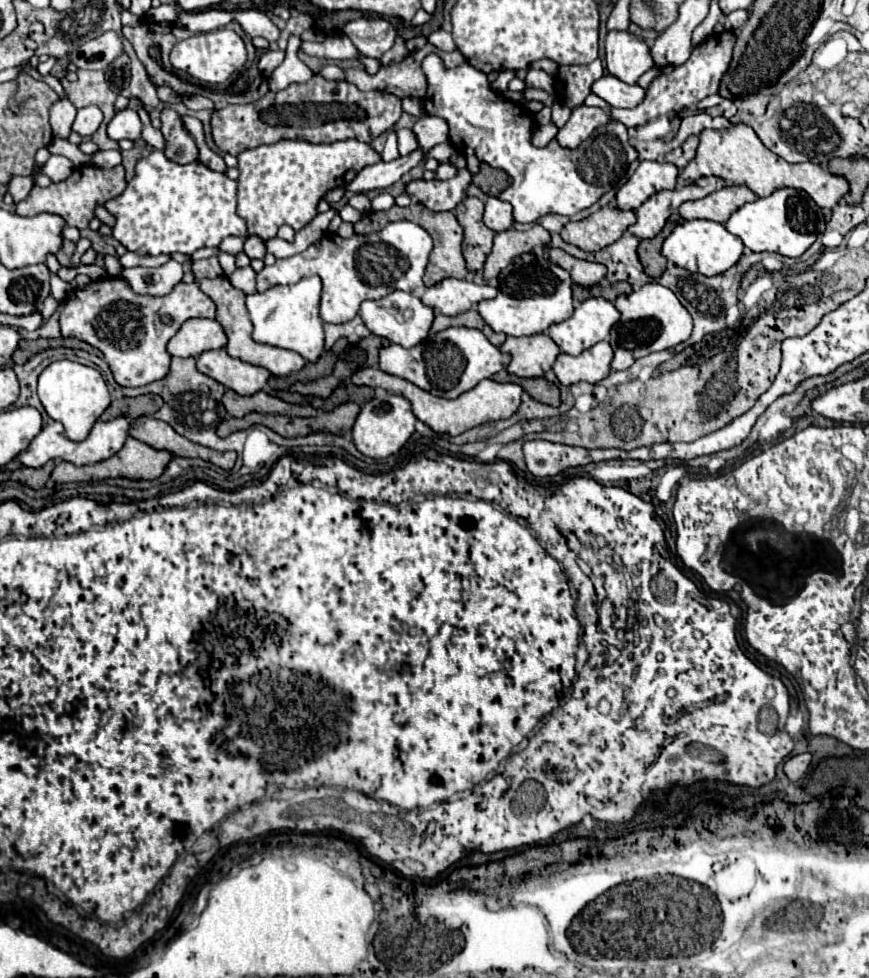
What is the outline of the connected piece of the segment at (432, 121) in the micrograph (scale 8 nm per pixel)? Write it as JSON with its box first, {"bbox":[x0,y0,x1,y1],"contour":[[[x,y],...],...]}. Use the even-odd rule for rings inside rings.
{"bbox":[413,114,447,150],"contour":[[[423,114],[413,126],[413,134],[423,150],[429,150],[441,142],[447,142],[447,122],[437,116]]]}

